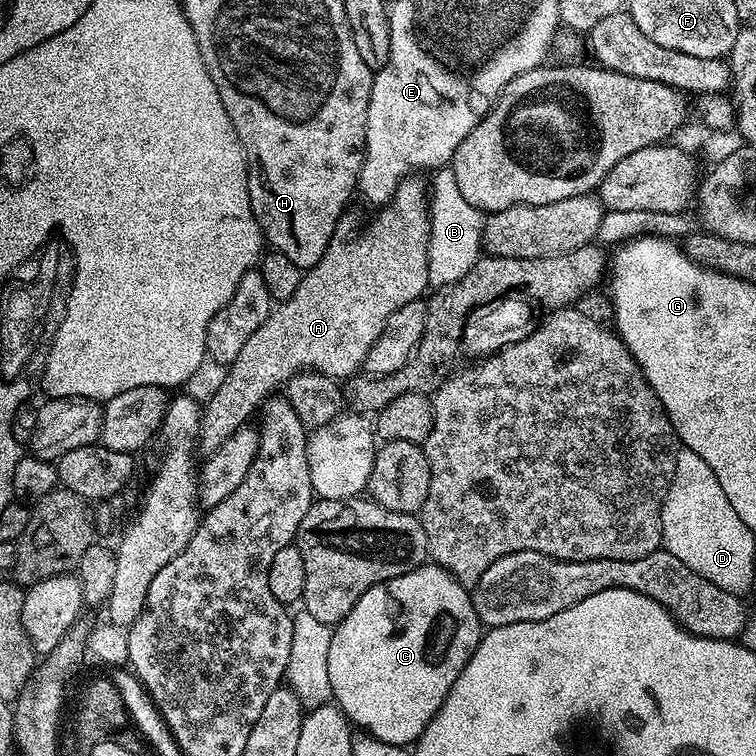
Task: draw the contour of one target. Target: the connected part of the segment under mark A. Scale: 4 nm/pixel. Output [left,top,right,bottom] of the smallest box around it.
[198,182,431,454]

